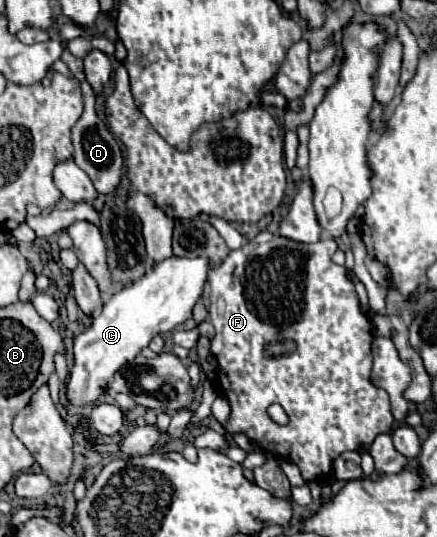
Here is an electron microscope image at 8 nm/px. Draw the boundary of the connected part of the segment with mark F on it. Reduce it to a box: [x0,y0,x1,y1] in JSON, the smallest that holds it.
[209,232,393,482]

